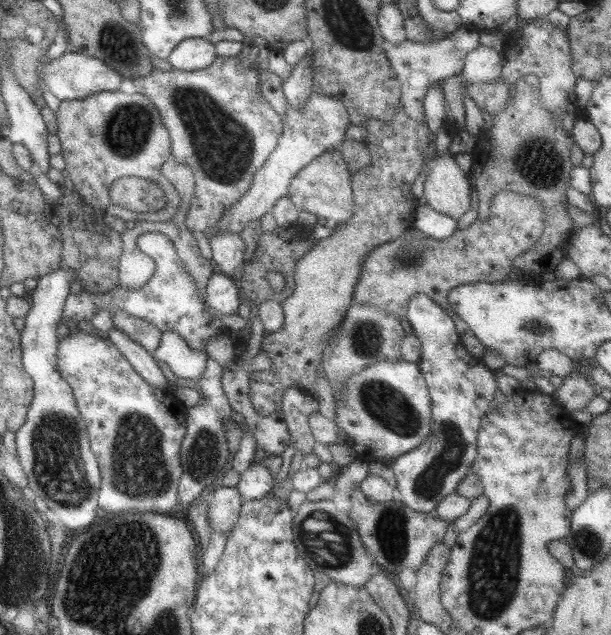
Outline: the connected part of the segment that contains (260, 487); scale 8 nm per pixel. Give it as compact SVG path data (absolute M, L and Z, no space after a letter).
M253 462L243 473L240 473L236 488L241 494L241 501L256 500L265 496L273 483L274 477L271 472L263 464Z

